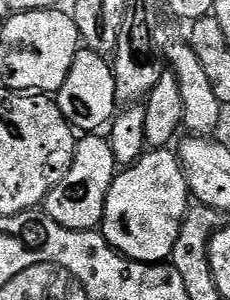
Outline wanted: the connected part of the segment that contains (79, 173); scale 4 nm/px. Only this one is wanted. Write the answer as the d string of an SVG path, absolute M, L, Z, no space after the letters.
M86 134L75 143L74 161L64 174L64 178L56 187L47 194L44 201L44 211L52 218L52 222L60 222L68 230L84 230L85 232L95 231L101 225L104 218L104 206L108 202L108 190L112 186L114 177L119 171L120 165L112 154L112 146L109 139L102 134Z

